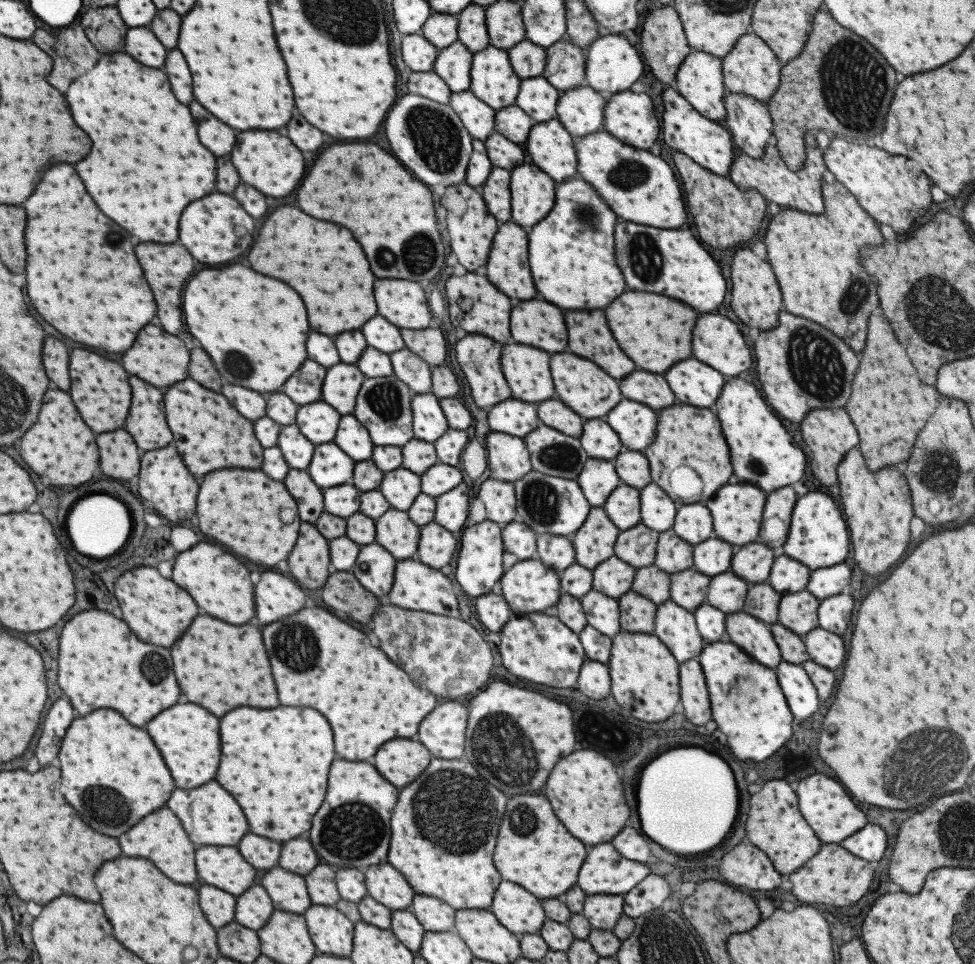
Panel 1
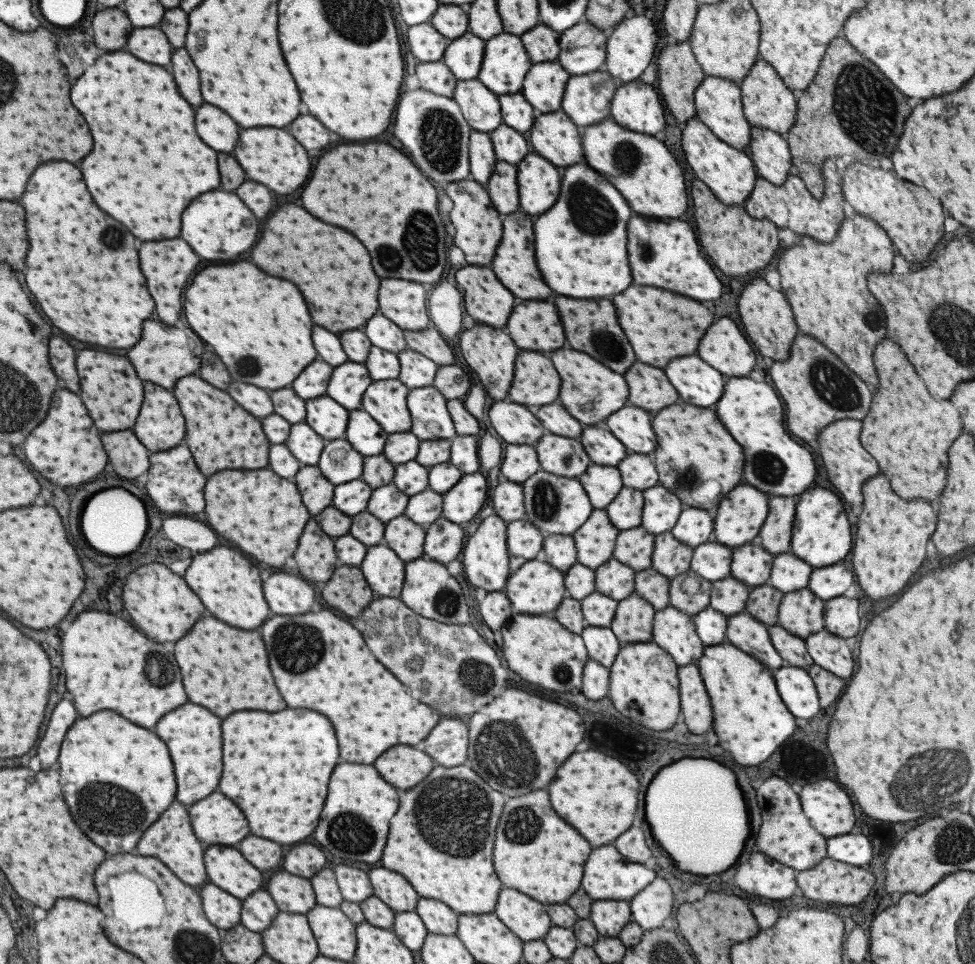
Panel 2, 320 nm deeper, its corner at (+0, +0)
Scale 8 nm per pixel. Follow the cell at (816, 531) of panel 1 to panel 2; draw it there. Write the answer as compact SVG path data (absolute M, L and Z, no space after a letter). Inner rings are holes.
M813 488L801 492L795 502L795 518L793 518L793 532L791 532L791 552L805 560L815 568L835 564L851 550L851 536L849 536L849 520L843 512L839 498L823 488Z

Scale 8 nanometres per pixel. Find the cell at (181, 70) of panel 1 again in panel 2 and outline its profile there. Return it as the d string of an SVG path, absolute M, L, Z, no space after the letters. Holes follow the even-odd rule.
M179 48L177 52L173 52L171 56L171 76L177 84L179 94L191 104L191 106L199 106L201 94L199 94L199 76L197 70L191 62L191 58L187 56L187 52L183 48Z

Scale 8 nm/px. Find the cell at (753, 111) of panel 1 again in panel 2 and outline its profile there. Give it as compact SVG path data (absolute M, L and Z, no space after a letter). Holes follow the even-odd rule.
M750 126L750 139L745 150L759 176L775 186L785 182L789 172L794 171L787 141L782 135Z

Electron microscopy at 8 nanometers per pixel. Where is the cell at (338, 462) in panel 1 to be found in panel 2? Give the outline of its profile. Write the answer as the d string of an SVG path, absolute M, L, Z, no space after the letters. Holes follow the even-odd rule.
M344 439L325 442L320 452L317 468L334 485L359 479L362 475L363 457Z

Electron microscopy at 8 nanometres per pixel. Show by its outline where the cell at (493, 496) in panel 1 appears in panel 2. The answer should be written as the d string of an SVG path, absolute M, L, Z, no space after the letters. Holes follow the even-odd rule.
M497 483L491 492L491 506L506 524L524 517L523 491L520 483Z

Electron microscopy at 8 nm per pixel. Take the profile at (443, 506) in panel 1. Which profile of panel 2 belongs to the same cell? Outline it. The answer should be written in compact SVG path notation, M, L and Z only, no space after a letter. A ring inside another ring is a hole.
M478 470L464 474L445 493L442 494L442 511L440 516L463 526L481 510L487 498L487 479Z

